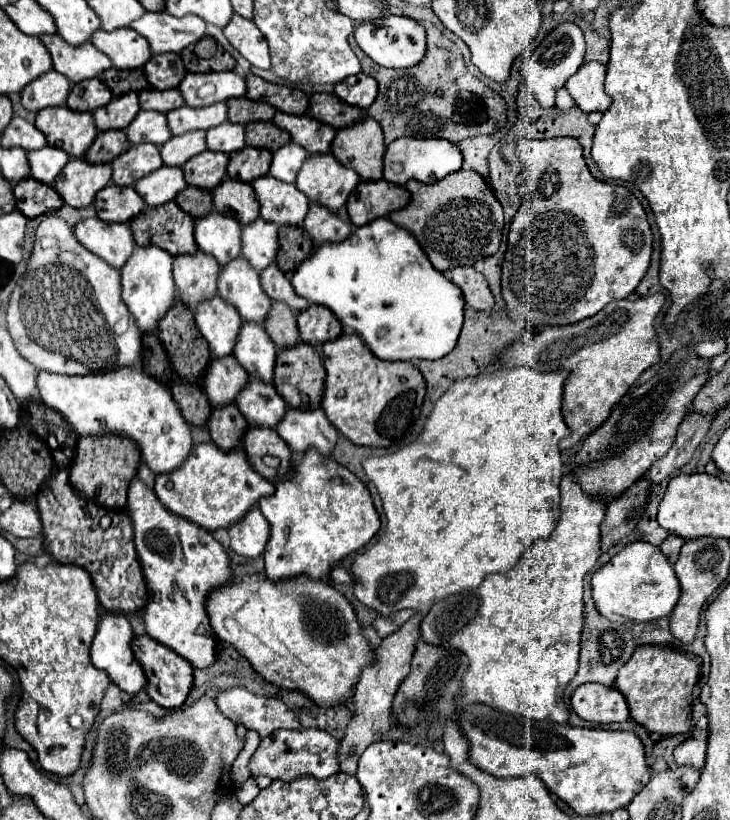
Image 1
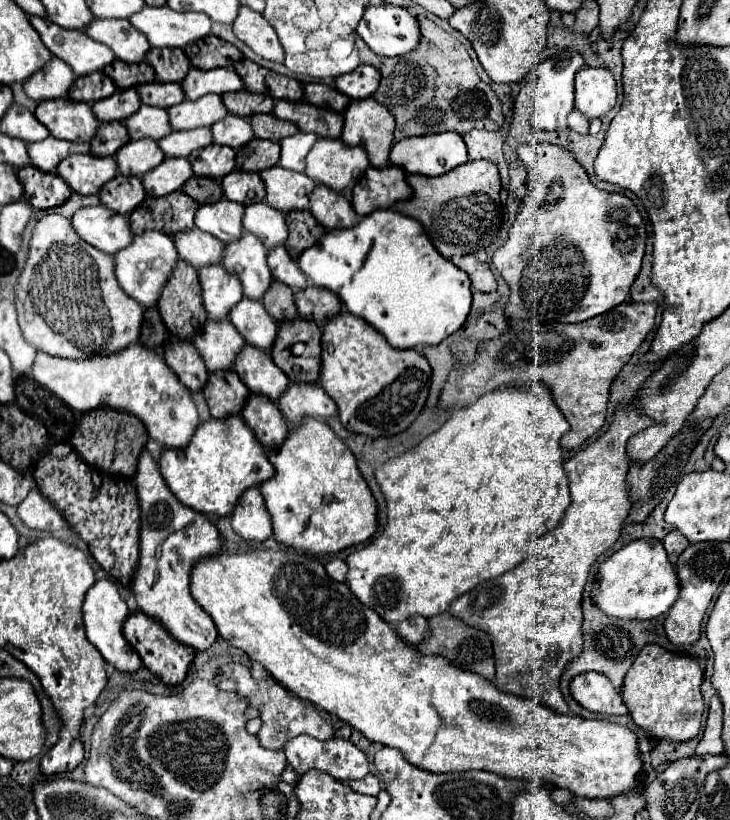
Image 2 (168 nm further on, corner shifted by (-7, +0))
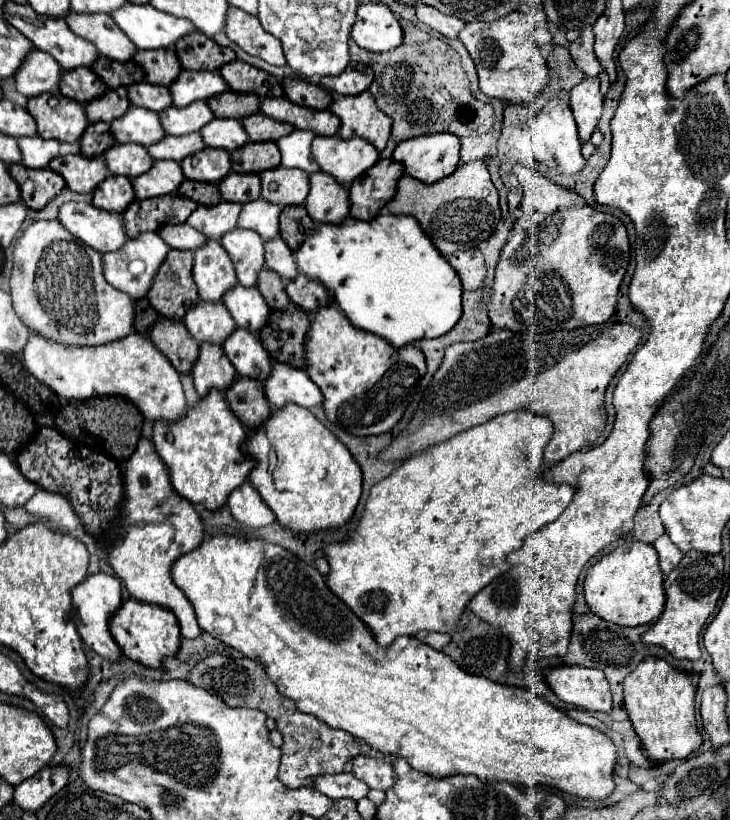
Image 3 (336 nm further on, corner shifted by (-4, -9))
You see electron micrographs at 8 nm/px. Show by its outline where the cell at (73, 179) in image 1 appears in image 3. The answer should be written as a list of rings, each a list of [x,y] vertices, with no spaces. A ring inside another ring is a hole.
[[[83,154],[59,156],[49,162],[49,168],[65,178],[65,184],[75,192],[93,192],[99,182],[109,176],[105,158],[87,158]]]

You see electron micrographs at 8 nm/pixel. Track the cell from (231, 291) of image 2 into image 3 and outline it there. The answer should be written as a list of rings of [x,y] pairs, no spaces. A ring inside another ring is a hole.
[[[207,240],[195,250],[193,278],[199,296],[207,302],[221,300],[223,294],[237,284],[235,266],[223,246],[219,246],[219,240]]]

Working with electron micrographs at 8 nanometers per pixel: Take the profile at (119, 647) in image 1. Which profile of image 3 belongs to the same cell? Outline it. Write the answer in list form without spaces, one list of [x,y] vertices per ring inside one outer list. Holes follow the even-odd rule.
[[[97,572],[85,578],[85,582],[79,582],[71,590],[71,600],[73,600],[73,614],[75,614],[75,626],[81,636],[81,640],[95,650],[99,656],[107,660],[119,660],[121,650],[115,644],[111,632],[109,632],[109,618],[113,616],[115,610],[121,606],[121,582],[115,576],[109,576],[105,572]]]

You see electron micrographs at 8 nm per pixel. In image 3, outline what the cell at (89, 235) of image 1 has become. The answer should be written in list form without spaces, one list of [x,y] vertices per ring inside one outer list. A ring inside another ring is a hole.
[[[65,202],[59,208],[57,220],[75,238],[101,254],[119,250],[127,240],[121,214],[99,210],[87,202]]]

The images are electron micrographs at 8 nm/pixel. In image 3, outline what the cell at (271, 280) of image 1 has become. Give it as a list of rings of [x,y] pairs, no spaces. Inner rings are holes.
[[[271,238],[271,242],[265,242],[265,266],[275,270],[285,282],[293,280],[299,274],[293,260],[293,250],[285,246],[283,238]]]

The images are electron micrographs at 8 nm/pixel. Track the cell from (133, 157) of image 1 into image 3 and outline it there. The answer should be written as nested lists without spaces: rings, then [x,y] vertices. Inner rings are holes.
[[[115,144],[111,150],[103,152],[103,158],[111,174],[121,174],[127,178],[141,176],[153,164],[153,158],[141,144]]]

